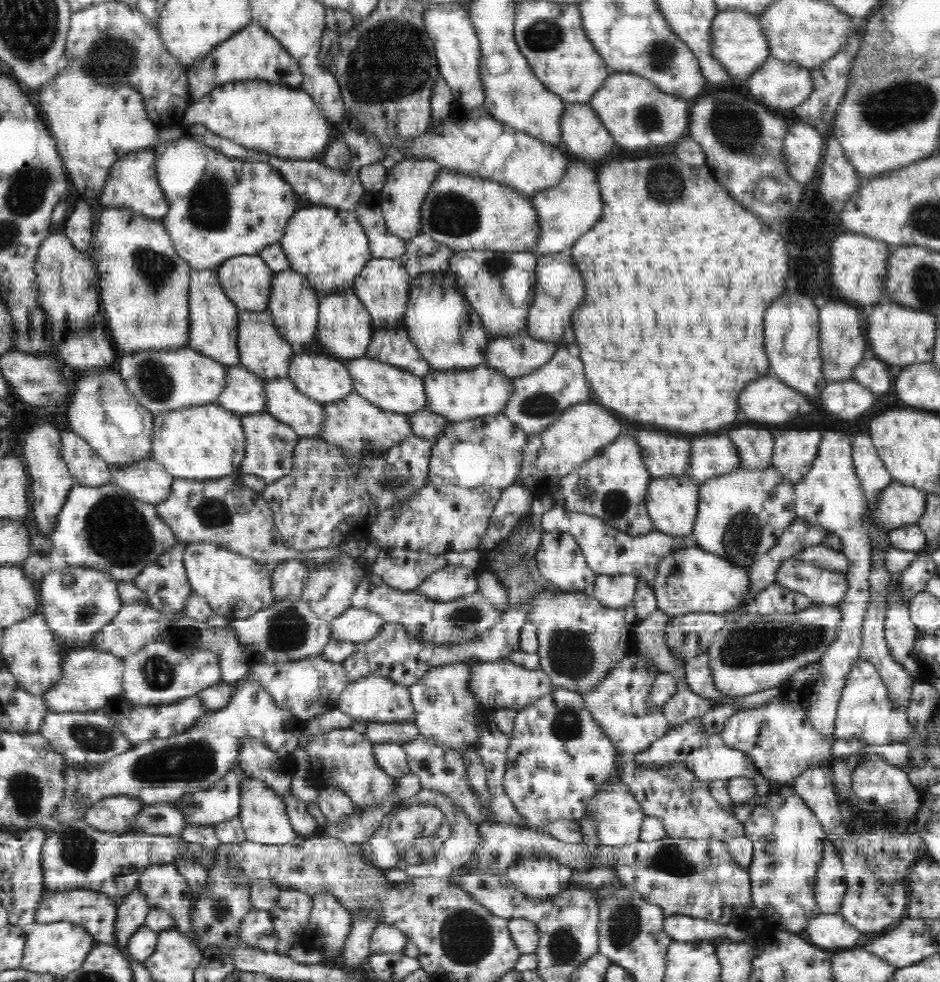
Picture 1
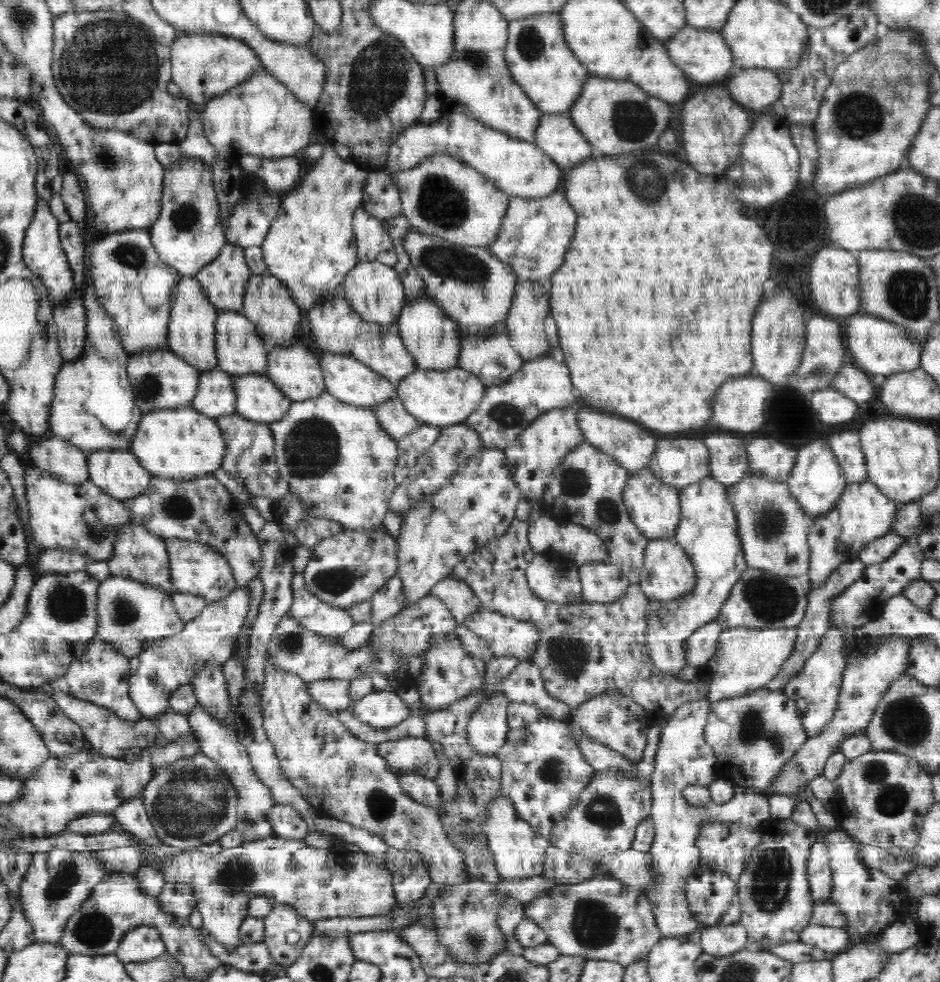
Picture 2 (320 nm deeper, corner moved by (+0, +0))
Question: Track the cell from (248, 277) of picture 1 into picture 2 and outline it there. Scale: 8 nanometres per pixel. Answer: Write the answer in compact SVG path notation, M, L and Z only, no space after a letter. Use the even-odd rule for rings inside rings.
M223 246L218 256L194 276L220 312L240 311L243 307L245 286L252 276L243 252L241 246Z

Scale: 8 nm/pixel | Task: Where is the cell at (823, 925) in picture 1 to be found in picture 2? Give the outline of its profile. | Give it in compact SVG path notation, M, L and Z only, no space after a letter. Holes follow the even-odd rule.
M812 923L800 933L799 940L833 955L845 950L850 944L849 934L842 927L818 926Z

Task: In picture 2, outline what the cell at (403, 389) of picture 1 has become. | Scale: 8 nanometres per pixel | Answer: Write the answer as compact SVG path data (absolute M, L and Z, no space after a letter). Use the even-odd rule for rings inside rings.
M324 352L320 356L320 370L322 371L325 390L346 404L373 408L379 402L397 396L396 384L388 382L383 376L350 354L341 355Z

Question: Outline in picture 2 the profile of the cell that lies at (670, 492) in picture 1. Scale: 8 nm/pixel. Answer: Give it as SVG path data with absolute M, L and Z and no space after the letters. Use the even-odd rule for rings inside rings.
M650 469L631 472L623 492L623 503L629 512L632 522L649 539L674 538L681 510L679 507L679 489L664 484Z

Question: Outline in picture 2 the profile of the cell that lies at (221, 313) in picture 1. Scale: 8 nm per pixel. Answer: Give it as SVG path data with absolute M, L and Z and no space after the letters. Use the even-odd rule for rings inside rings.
M181 277L174 289L172 308L168 323L167 348L176 356L196 367L201 372L211 371L217 366L216 328L220 312L208 299L206 292L195 277Z

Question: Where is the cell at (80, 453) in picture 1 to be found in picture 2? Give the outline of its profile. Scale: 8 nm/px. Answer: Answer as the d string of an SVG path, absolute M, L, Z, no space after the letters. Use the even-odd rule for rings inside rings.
M42 437L27 453L30 456L31 468L36 473L51 475L66 484L78 485L89 480L88 452L72 446L61 437Z

